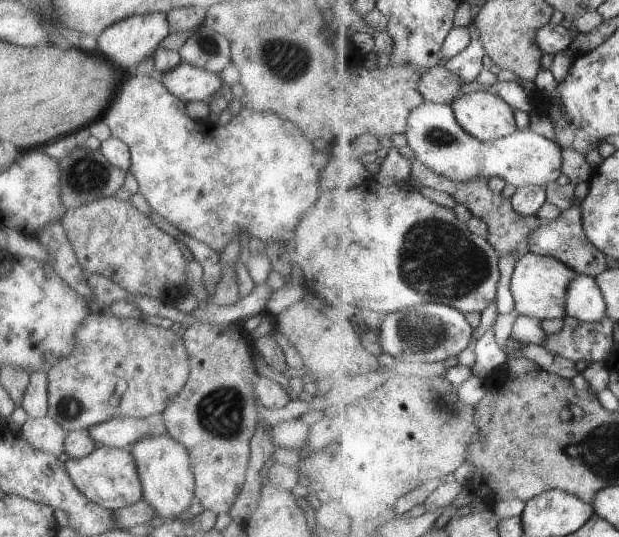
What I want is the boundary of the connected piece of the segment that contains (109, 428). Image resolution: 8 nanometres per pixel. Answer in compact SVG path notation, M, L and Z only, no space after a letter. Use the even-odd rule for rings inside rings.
M161 413L146 418L112 418L88 426L86 431L93 442L126 451L130 451L131 445L141 437L166 432Z

